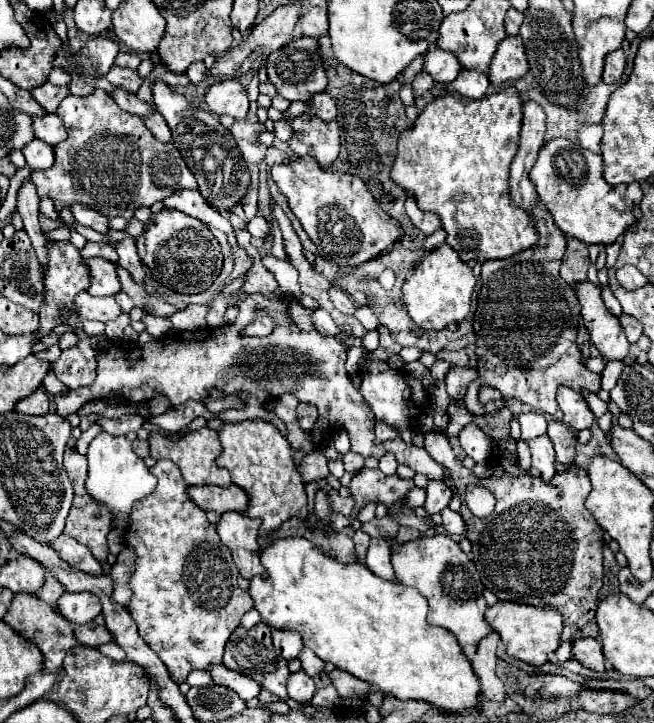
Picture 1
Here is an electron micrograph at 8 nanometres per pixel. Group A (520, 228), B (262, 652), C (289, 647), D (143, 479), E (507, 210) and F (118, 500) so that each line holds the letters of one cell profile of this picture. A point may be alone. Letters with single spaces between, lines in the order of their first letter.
A E
B
C
D F

